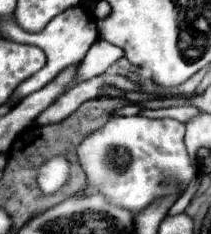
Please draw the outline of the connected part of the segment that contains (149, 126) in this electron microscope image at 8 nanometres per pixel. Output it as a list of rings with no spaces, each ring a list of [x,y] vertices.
[[[143,116],[111,118],[105,126],[83,138],[75,150],[77,162],[87,176],[87,190],[99,192],[105,200],[129,212],[139,212],[151,200],[169,194],[169,188],[163,184],[169,178],[177,178],[185,190],[195,174],[195,166],[187,156],[183,136],[185,124],[177,120],[151,120]]]

